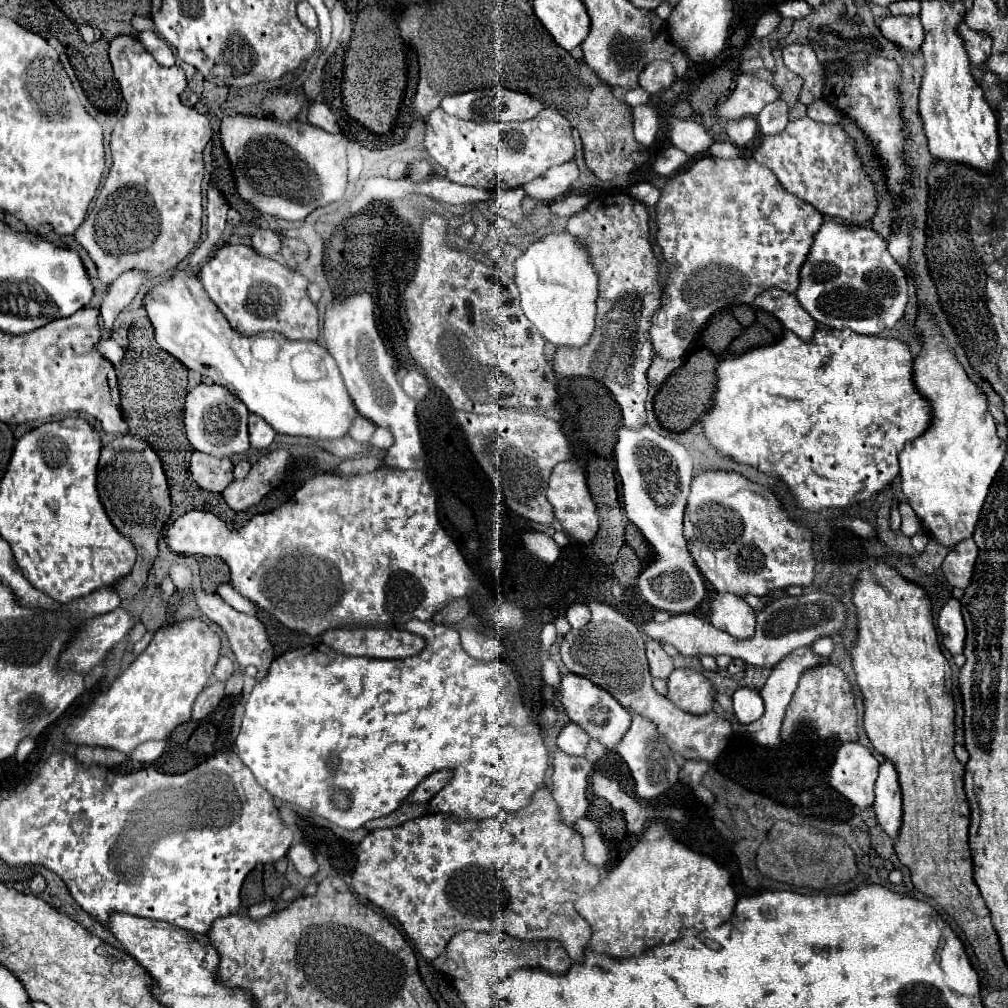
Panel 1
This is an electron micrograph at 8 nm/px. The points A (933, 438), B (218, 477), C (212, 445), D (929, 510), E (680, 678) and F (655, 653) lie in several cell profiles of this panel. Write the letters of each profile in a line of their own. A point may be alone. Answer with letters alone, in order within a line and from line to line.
A D
B
C
E
F

